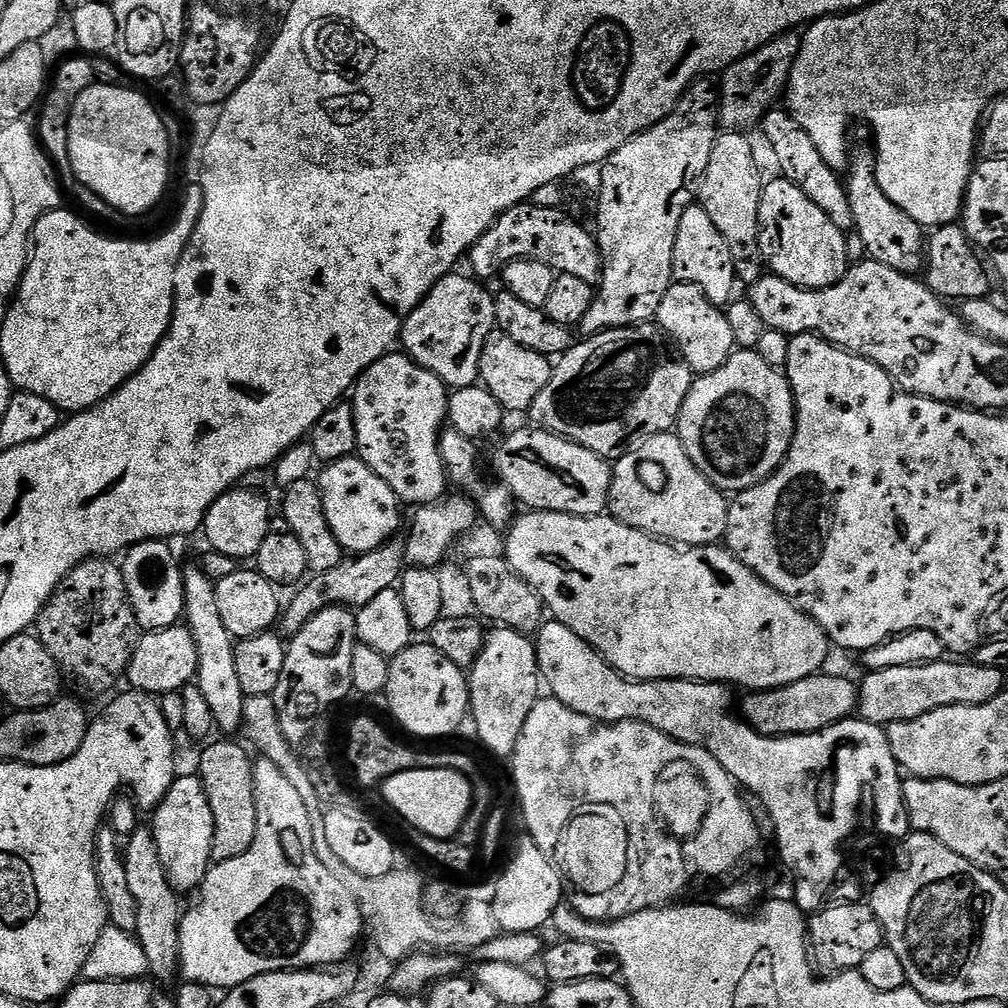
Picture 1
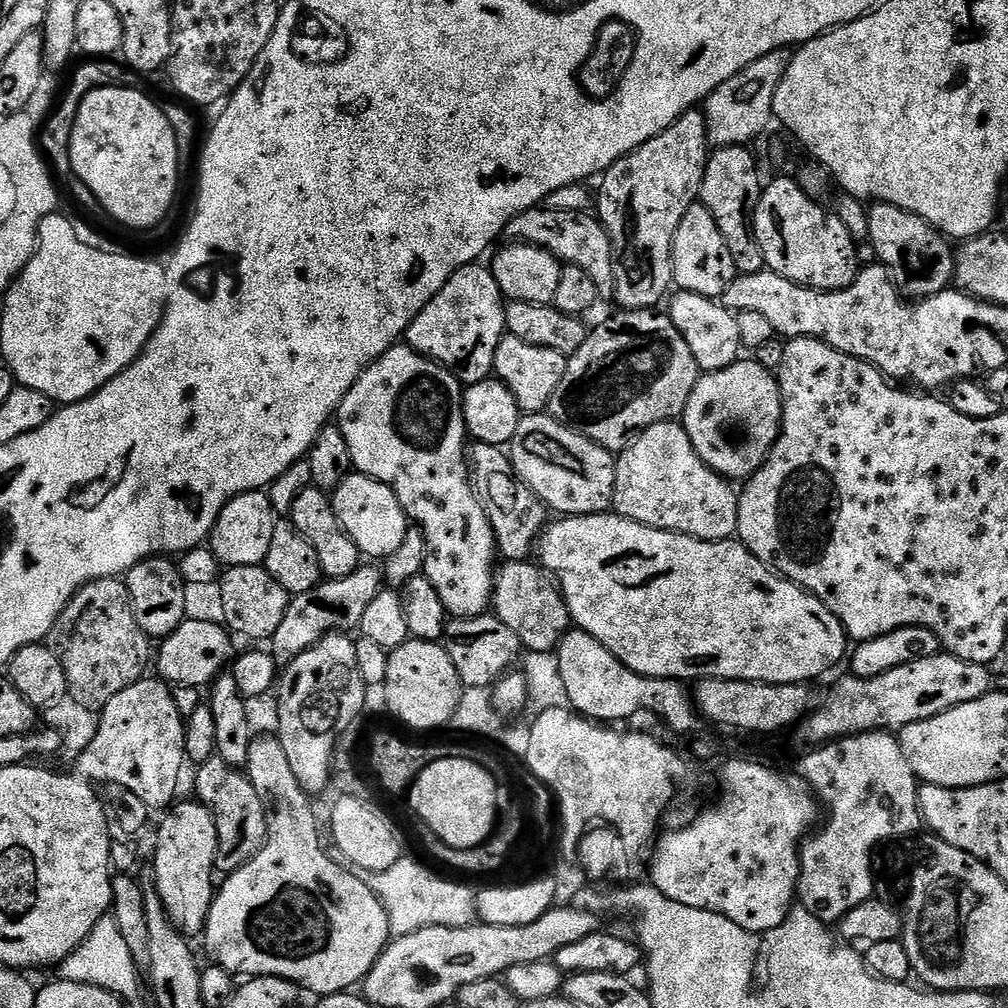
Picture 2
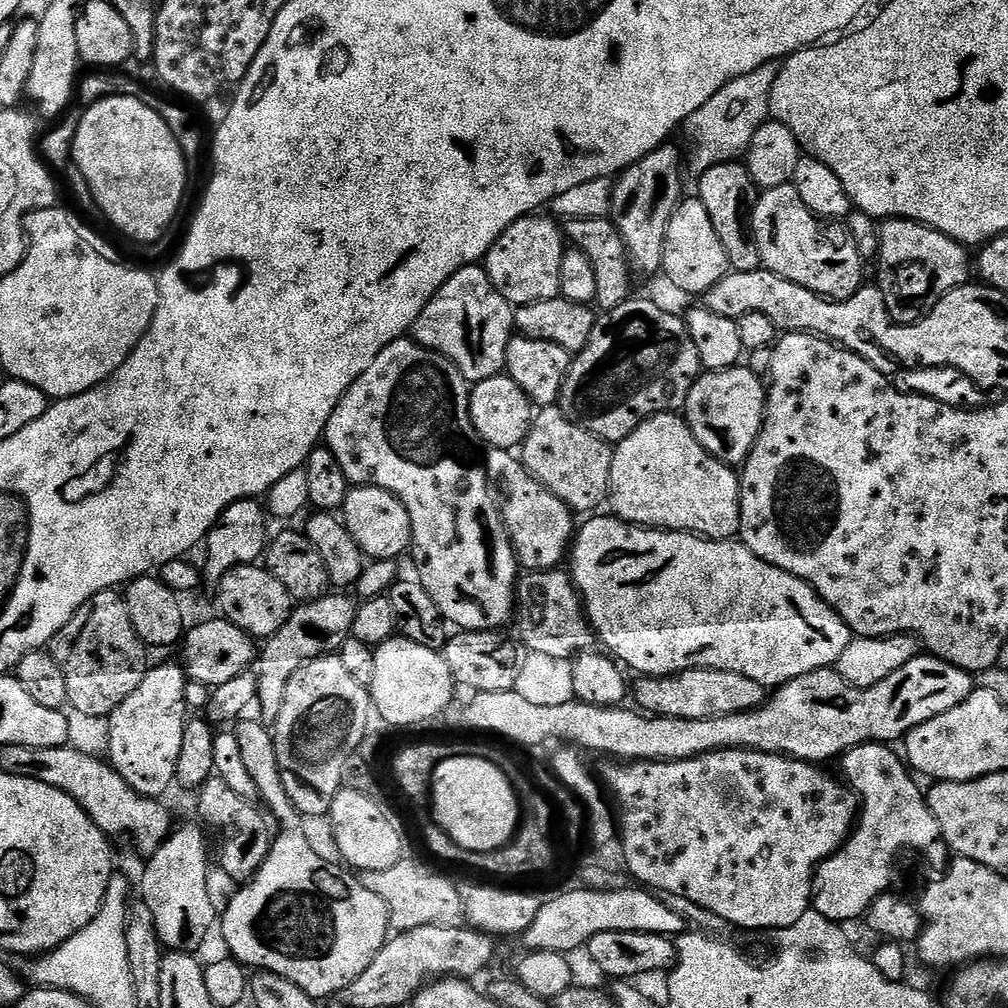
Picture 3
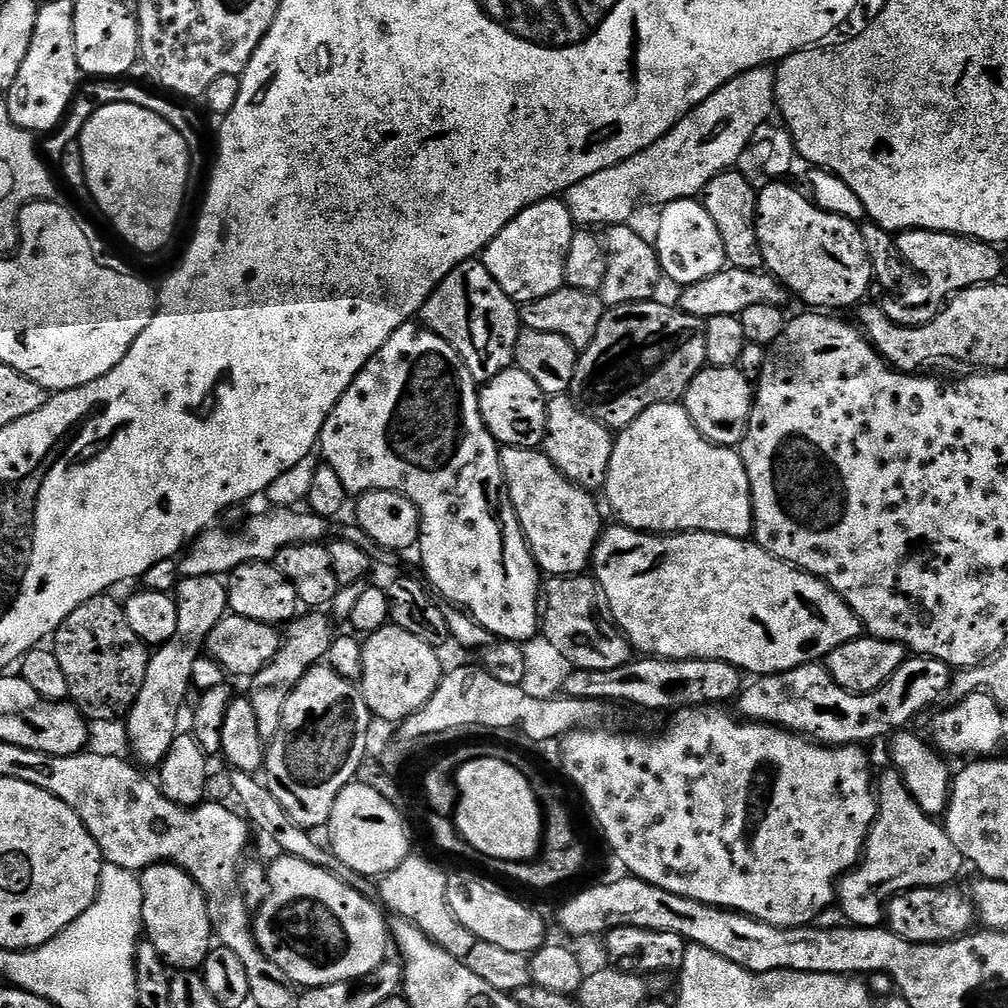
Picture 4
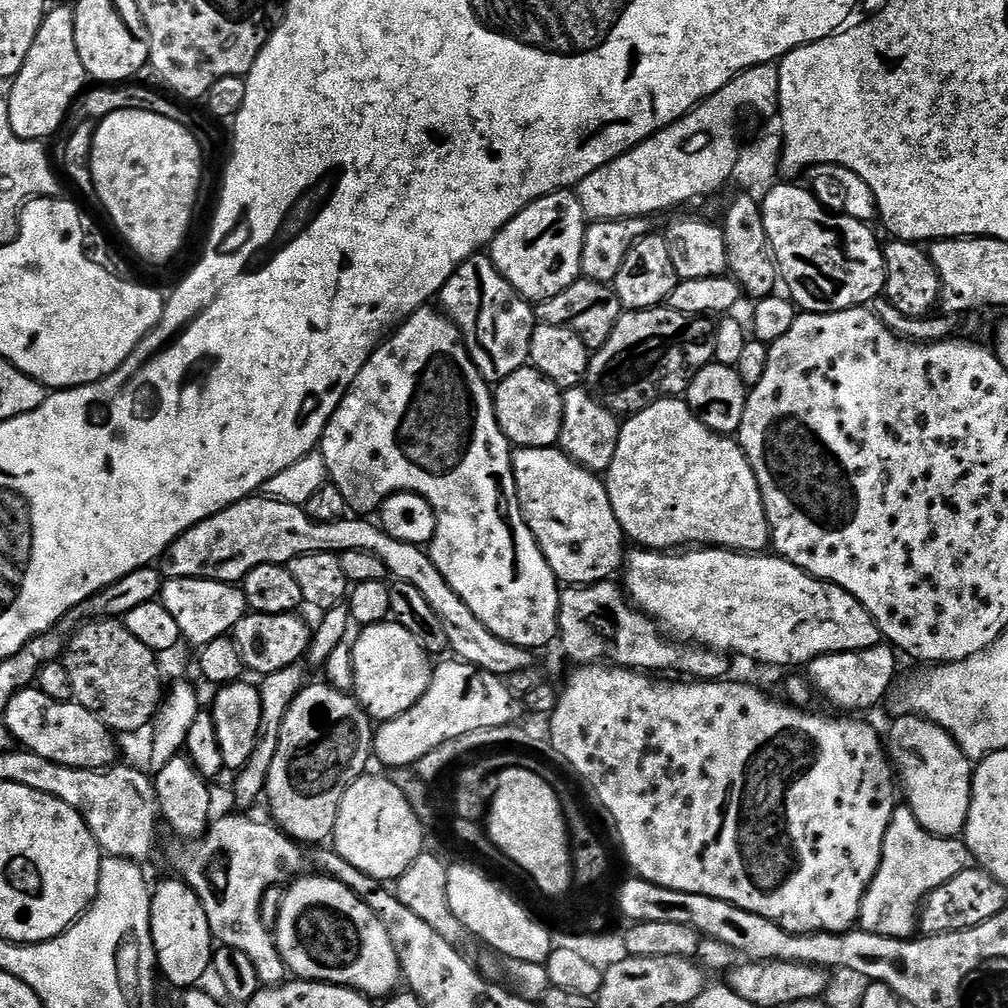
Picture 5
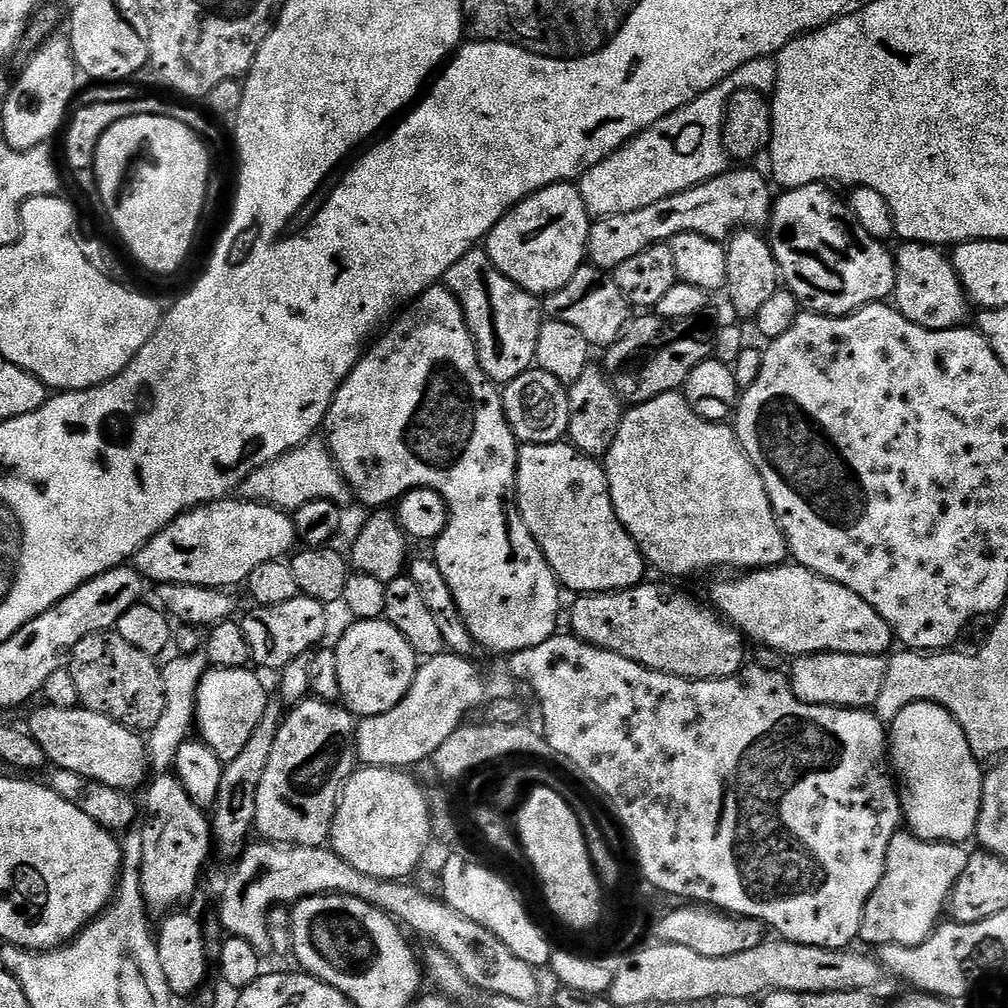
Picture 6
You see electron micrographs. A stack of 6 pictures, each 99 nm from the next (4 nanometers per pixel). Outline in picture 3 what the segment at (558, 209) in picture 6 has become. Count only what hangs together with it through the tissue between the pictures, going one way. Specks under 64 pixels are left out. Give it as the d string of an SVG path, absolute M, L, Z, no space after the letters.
M533 214L515 220L500 235L498 242L494 242L482 261L490 282L513 306L546 302L560 295L560 271L566 251L566 237L561 225L555 219L545 216Z

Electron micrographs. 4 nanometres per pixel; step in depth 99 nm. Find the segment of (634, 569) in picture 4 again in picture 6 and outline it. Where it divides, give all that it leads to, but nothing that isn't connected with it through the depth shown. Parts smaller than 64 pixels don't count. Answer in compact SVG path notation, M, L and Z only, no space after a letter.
M785 562L775 568L758 568L755 570L745 571L737 580L720 580L712 588L711 607L715 608L728 623L740 629L749 641L752 640L756 644L764 644L765 649L775 650L781 657L792 656L791 658L799 658L801 656L812 656L816 652L841 652L842 654L866 654L867 656L884 656L887 648L894 644L894 633L891 626L886 622L886 618L882 618L882 614L878 614L878 610L874 610L874 606L870 606L870 602L866 602L862 598L858 598L858 594L854 594L854 590L846 590L846 586L842 586L838 582L828 580L824 576L820 576L817 572L812 572L809 568L795 562Z

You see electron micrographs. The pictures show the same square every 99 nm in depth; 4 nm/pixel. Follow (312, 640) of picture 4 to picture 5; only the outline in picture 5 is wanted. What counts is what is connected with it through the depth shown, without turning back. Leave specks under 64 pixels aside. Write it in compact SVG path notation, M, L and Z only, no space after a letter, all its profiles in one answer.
M291 664L286 666L286 670L274 670L274 674L263 677L259 681L260 698L262 700L262 722L258 726L258 738L254 742L254 752L246 762L244 768L235 773L236 776L236 804L237 809L248 810L248 807L256 799L265 795L268 786L268 771L270 762L274 762L274 754L278 750L278 738L282 734L282 722L286 718L286 710L294 698L304 688L306 677L301 669L301 665Z

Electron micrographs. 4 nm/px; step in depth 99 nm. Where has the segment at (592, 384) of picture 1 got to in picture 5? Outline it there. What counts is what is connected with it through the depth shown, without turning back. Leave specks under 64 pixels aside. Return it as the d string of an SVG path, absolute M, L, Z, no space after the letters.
M667 306L624 312L610 338L591 353L586 387L621 418L659 400L683 397L698 370L713 363L715 337L716 324L707 316L687 316Z

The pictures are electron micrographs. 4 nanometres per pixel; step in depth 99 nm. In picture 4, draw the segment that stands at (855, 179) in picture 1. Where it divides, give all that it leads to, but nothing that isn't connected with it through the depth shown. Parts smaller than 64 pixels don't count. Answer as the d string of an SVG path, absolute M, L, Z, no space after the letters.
M914 230L899 233L896 236L896 245L905 265L911 271L913 268L928 287L928 304L920 304L917 308L911 308L900 300L883 301L882 307L889 320L903 328L918 328L930 323L960 292L980 285L997 283L1001 279L1000 271L1004 268L1004 260L996 253L999 251L993 245L982 240L971 240L969 236Z

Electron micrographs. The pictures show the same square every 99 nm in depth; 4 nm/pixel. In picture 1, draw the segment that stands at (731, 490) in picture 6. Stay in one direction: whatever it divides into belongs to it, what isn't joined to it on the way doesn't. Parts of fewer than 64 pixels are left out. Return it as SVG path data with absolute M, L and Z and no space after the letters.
M663 432L660 436L651 436L649 440L645 440L633 447L625 456L621 456L615 461L612 469L612 485L610 486L610 494L608 495L608 512L615 520L622 521L626 526L637 528L639 532L644 532L648 536L654 536L658 540L666 540L677 546L687 546L689 548L702 548L705 544L720 544L726 534L726 522L728 521L728 505L729 497L720 489L711 484L698 470L698 466L694 466L694 462L690 462L690 454L686 454L686 450L682 446L679 435L672 432Z

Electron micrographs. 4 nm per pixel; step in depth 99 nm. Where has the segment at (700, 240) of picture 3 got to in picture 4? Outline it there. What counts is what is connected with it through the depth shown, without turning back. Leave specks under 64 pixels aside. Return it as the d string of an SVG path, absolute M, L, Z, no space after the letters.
M699 199L675 200L663 205L659 209L660 225L656 228L654 243L656 253L660 259L660 265L664 270L665 277L673 280L677 286L702 282L702 278L714 278L728 264L726 258L726 246L722 246L722 234L718 234L718 226L714 223L714 218L710 218L710 210Z

